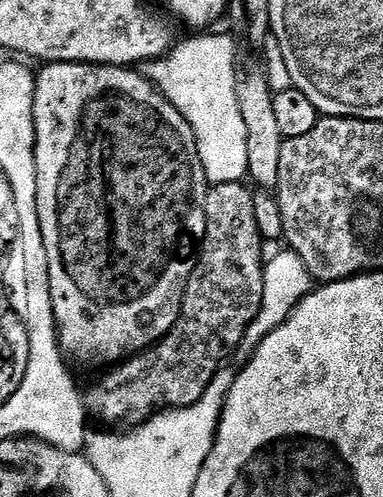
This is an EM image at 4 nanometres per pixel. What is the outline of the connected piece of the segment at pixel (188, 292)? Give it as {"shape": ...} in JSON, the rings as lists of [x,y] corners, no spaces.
{"shape":[[[235,181],[212,185],[204,193],[204,218],[206,231],[204,240],[198,246],[198,260],[190,279],[184,288],[184,298],[180,304],[180,314],[174,327],[161,341],[139,353],[129,356],[115,367],[109,368],[101,381],[96,381],[83,394],[84,408],[89,418],[97,417],[108,427],[135,427],[143,425],[157,413],[164,410],[188,408],[198,403],[203,393],[225,368],[228,356],[243,346],[244,336],[254,323],[262,307],[264,294],[264,264],[266,256],[260,250],[262,238],[258,223],[254,220],[254,193],[247,184]]]}

